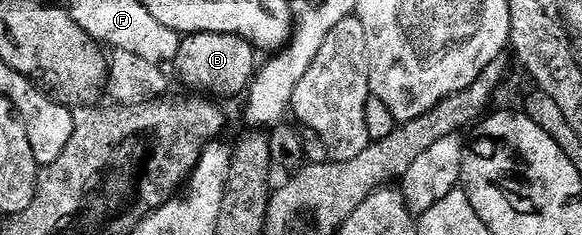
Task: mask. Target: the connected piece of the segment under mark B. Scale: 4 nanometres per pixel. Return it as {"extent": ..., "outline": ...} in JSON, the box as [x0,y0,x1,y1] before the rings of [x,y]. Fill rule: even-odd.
{"extent":[172,34,258,98],"outline":[[[191,34],[181,39],[172,66],[179,78],[194,89],[191,91],[214,98],[230,98],[243,95],[251,85],[258,64],[255,56],[255,47],[236,34]]]}

